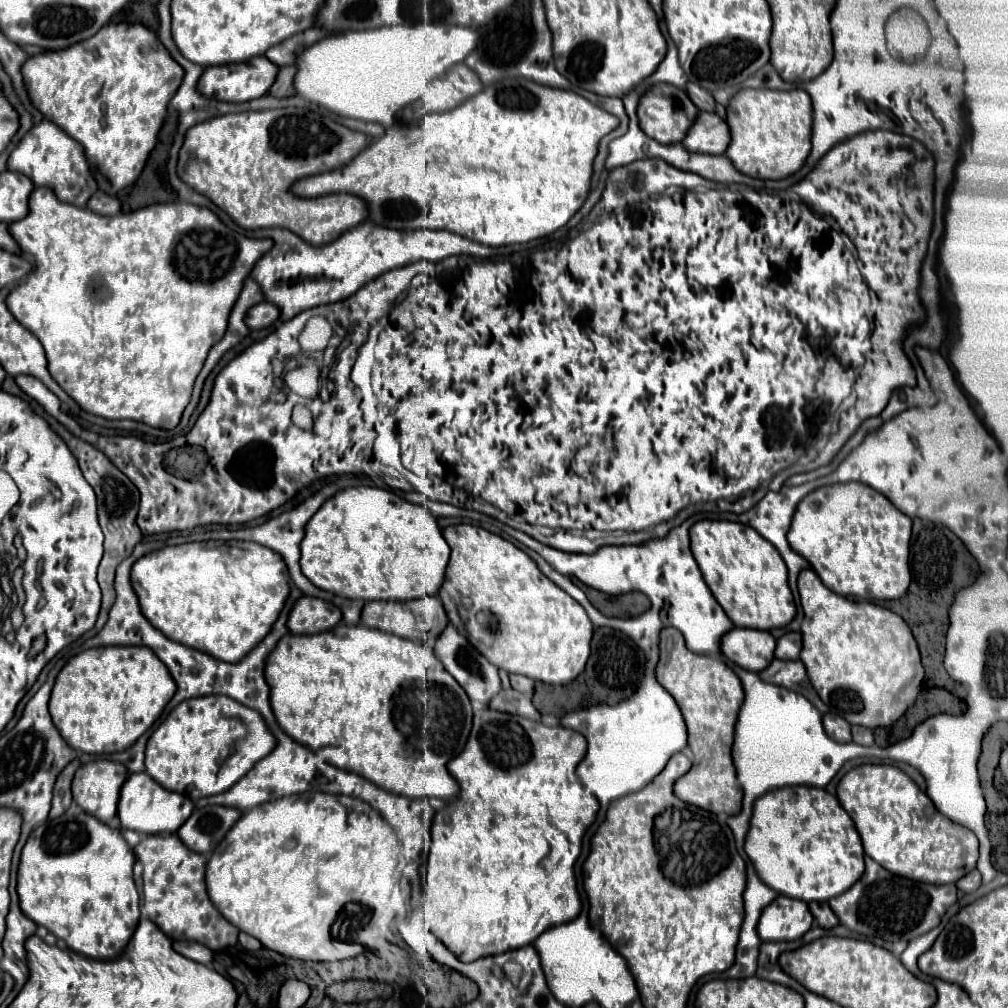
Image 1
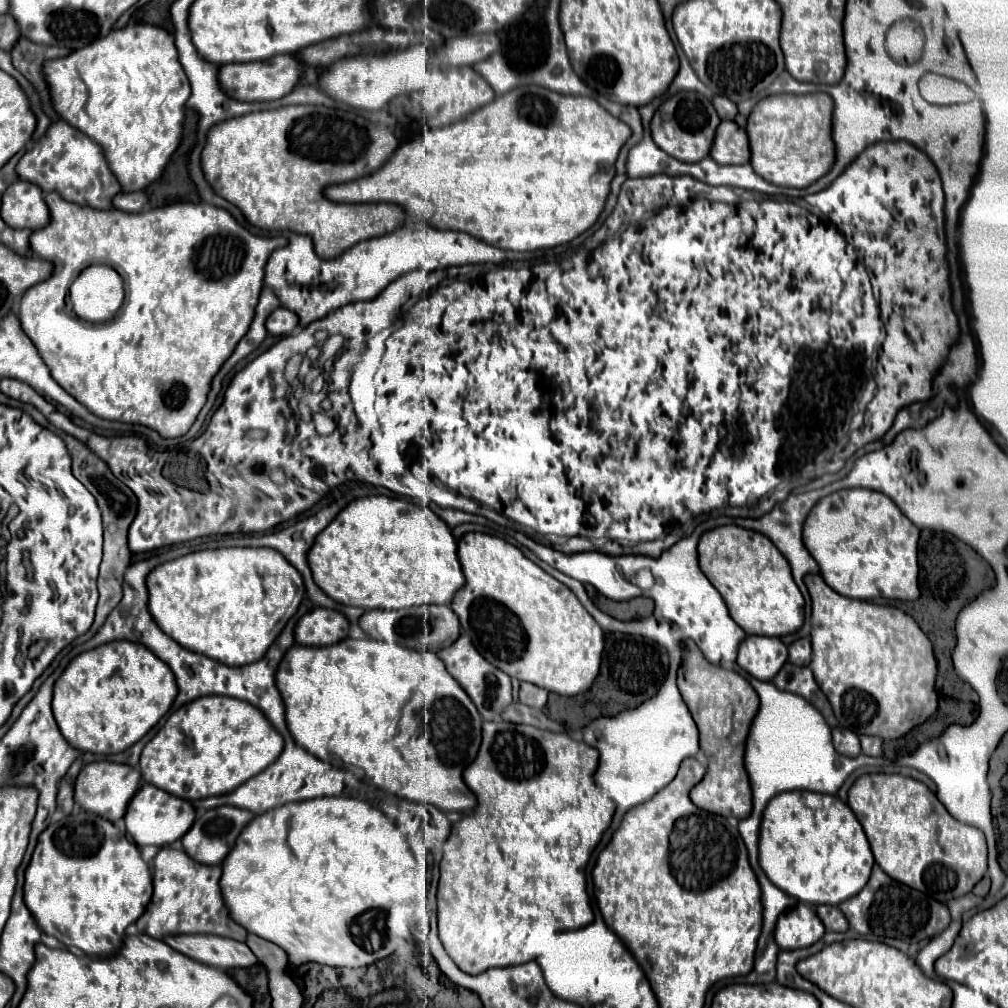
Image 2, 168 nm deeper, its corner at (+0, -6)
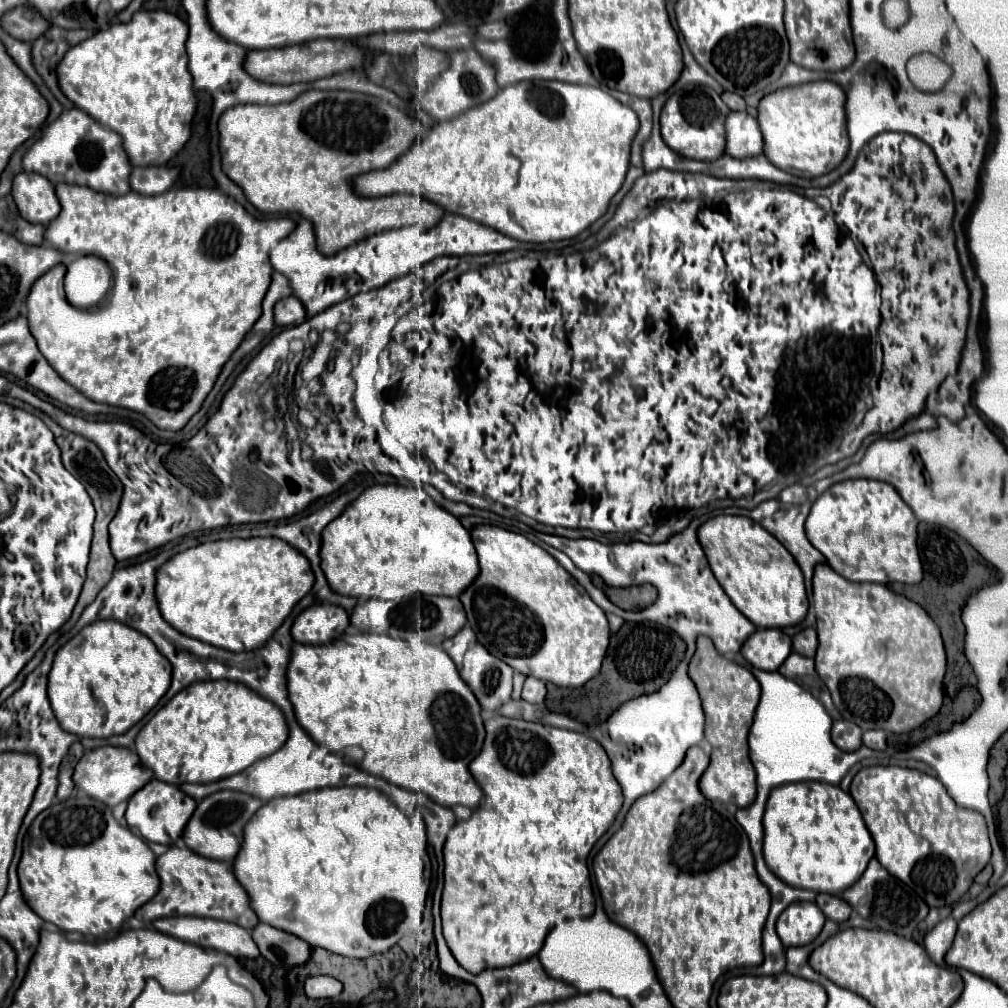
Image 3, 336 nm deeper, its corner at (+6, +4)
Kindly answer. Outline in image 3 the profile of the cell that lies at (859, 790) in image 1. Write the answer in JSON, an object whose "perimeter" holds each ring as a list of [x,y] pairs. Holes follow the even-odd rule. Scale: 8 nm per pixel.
{"perimeter":[[[867,767],[851,783],[851,797],[871,831],[881,865],[907,883],[931,909],[953,907],[991,859],[985,817],[959,807],[943,783],[903,767]]]}

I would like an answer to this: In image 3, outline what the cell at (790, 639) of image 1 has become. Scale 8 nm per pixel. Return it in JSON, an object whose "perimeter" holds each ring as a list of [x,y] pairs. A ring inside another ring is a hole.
{"perimeter":[[[813,627],[799,631],[793,637],[793,651],[805,655],[805,657],[815,657],[817,651],[817,631]]]}

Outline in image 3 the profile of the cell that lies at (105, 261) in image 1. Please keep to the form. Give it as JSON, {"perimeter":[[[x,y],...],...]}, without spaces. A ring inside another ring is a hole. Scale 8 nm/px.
{"perimeter":[[[59,183],[59,185],[55,185],[55,191],[57,191],[57,197],[61,203],[61,213],[57,219],[53,219],[49,223],[47,233],[45,233],[47,235],[45,241],[51,243],[55,249],[65,251],[65,253],[101,257],[111,267],[114,281],[111,293],[107,295],[107,303],[101,303],[101,305],[91,307],[91,309],[77,309],[77,307],[71,307],[71,303],[65,297],[63,279],[65,279],[67,269],[63,265],[53,267],[43,277],[39,277],[35,281],[35,285],[31,287],[31,293],[27,297],[27,309],[29,309],[27,319],[29,319],[31,333],[37,339],[37,347],[41,349],[45,359],[51,363],[51,367],[63,379],[67,379],[75,389],[83,391],[85,397],[89,397],[97,403],[107,403],[107,405],[125,407],[125,409],[133,409],[137,413],[143,413],[159,429],[169,429],[169,431],[183,429],[187,425],[187,421],[201,409],[201,405],[203,405],[205,397],[209,395],[209,391],[213,389],[223,365],[229,361],[233,351],[241,345],[243,337],[249,333],[249,329],[261,317],[261,303],[263,303],[263,297],[271,285],[271,273],[273,273],[273,267],[269,261],[269,251],[283,237],[287,237],[287,233],[291,233],[291,229],[295,229],[295,221],[289,217],[257,219],[251,213],[247,213],[245,207],[239,205],[233,197],[219,193],[219,189],[201,189],[201,187],[199,189],[179,189],[179,193],[167,191],[159,197],[143,197],[141,193],[129,191],[123,197],[115,197],[115,195],[99,193],[99,191],[93,191],[87,187],[75,187],[75,185]]]}

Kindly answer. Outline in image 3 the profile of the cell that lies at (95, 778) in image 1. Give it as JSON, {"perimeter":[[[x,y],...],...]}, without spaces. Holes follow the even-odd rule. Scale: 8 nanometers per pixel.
{"perimeter":[[[105,745],[85,753],[73,773],[73,781],[81,791],[111,807],[115,807],[121,801],[127,801],[135,791],[139,791],[151,779],[153,771],[141,763],[137,753],[133,755],[127,747],[113,747],[113,745]]]}

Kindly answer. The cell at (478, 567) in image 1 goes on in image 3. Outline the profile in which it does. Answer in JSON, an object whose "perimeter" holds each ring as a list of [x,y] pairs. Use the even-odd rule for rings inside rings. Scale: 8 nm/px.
{"perimeter":[[[477,525],[471,529],[471,539],[479,555],[481,573],[459,599],[469,625],[477,633],[477,641],[515,671],[551,681],[559,687],[581,687],[593,679],[601,669],[611,635],[605,611],[545,549],[531,543],[527,537],[495,525]]]}

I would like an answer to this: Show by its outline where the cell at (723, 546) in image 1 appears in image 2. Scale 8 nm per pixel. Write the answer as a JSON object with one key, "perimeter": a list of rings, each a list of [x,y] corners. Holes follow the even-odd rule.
{"perimeter":[[[723,525],[705,531],[699,539],[699,567],[721,593],[729,615],[747,635],[781,637],[803,625],[803,595],[797,589],[787,559],[761,533],[737,525]]]}

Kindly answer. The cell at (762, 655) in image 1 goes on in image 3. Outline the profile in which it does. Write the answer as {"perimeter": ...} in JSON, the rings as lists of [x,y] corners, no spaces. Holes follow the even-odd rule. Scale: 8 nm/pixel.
{"perimeter":[[[757,629],[745,641],[741,653],[753,667],[777,671],[791,653],[791,639],[779,629]]]}

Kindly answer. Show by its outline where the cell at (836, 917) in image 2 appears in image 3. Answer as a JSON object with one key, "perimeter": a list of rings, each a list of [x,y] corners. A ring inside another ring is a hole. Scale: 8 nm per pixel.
{"perimeter":[[[821,893],[821,895],[817,895],[817,905],[825,913],[825,917],[835,921],[835,923],[847,921],[851,911],[853,911],[851,905],[845,899],[841,899],[839,895],[825,895],[825,893]]]}

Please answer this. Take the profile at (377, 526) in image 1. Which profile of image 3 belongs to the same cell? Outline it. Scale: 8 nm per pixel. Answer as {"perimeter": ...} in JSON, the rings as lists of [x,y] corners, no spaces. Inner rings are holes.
{"perimeter":[[[377,485],[367,489],[323,531],[321,569],[339,595],[363,599],[401,599],[413,593],[459,597],[479,575],[479,561],[469,531],[457,517],[439,507],[421,487]]]}

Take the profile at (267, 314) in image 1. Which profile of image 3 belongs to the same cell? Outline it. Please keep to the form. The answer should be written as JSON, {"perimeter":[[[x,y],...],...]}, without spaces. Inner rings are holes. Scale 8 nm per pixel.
{"perimeter":[[[287,297],[275,305],[275,323],[281,327],[305,321],[305,307],[297,297]]]}

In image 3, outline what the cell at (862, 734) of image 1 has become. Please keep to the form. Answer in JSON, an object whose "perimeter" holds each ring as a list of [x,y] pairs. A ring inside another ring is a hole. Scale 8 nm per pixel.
{"perimeter":[[[865,731],[863,733],[863,745],[869,749],[883,751],[883,749],[887,749],[887,737],[883,731]]]}

